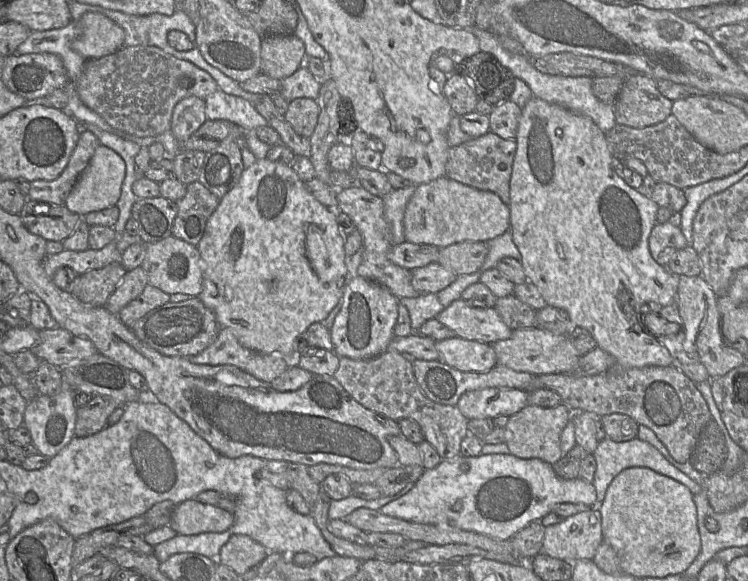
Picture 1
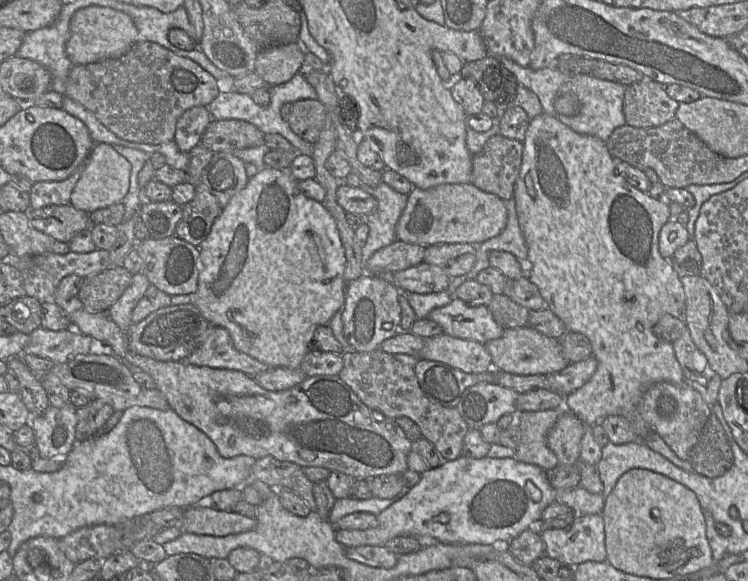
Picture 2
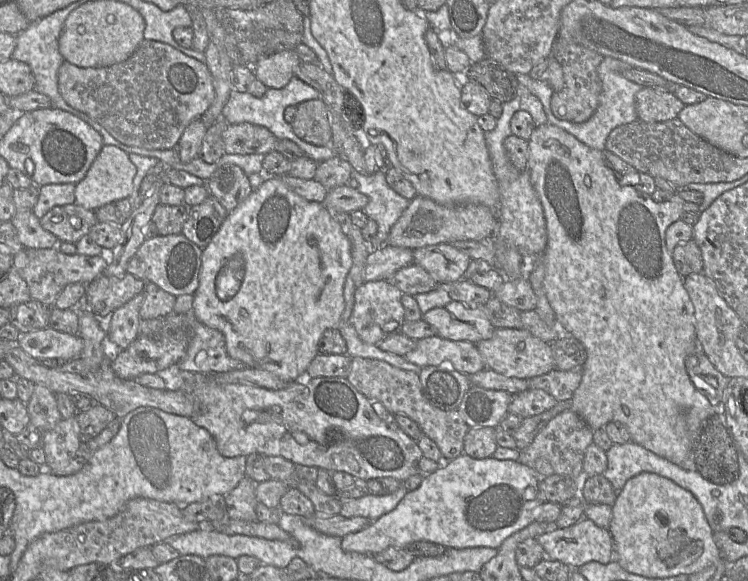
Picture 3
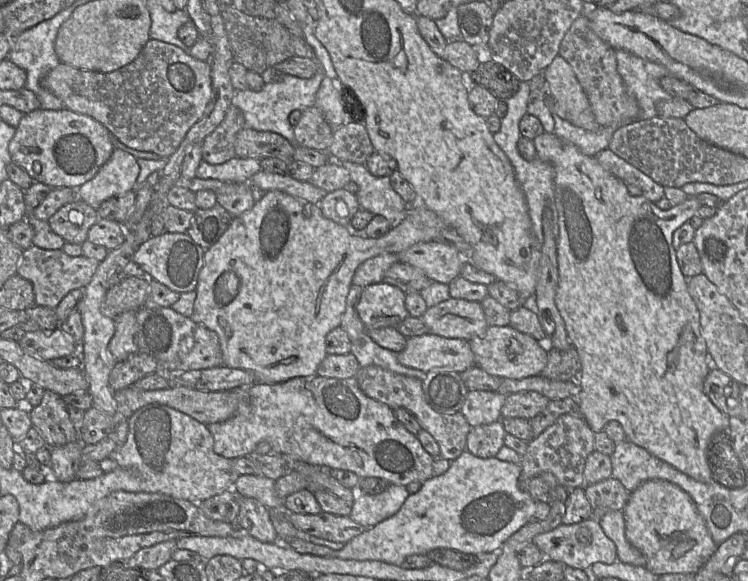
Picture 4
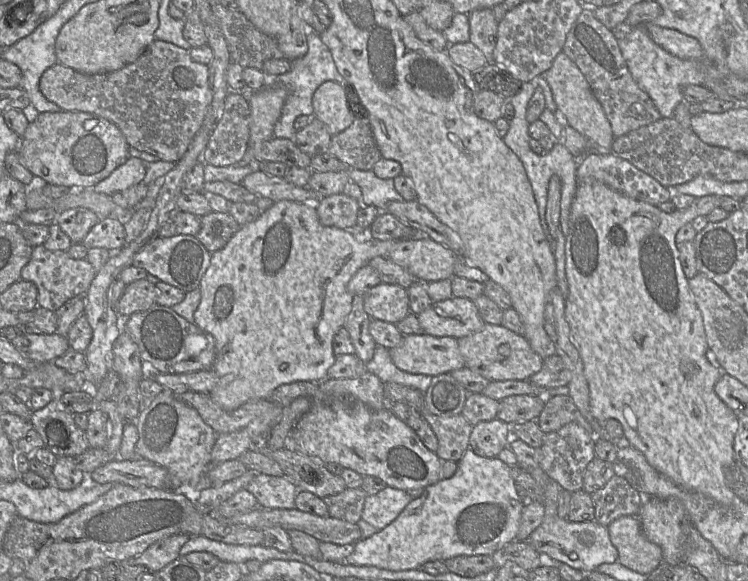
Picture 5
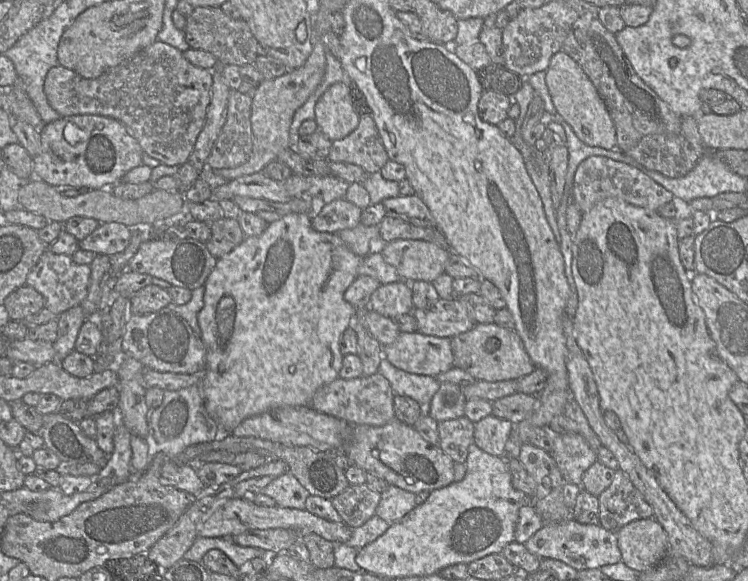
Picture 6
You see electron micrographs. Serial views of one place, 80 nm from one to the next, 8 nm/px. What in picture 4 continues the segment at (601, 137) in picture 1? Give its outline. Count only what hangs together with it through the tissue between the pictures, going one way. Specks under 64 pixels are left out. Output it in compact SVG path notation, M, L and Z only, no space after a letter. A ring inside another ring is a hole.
M544 132L533 139L537 158L550 163L554 168L554 201L558 213L559 234L557 240L558 284L555 303L562 316L567 335L576 348L581 369L578 375L579 393L577 403L583 419L594 432L600 432L610 421L621 424L626 440L644 448L653 456L668 463L682 473L700 482L713 482L708 463L708 448L712 437L718 432L728 432L729 417L721 412L703 391L707 374L714 366L708 353L706 342L701 334L698 308L688 292L687 280L677 262L676 249L672 238L674 231L697 215L702 206L696 197L688 197L683 203L672 206L668 210L660 209L644 196L632 195L626 184L606 171L593 156L582 153L576 146L561 139L555 133Z

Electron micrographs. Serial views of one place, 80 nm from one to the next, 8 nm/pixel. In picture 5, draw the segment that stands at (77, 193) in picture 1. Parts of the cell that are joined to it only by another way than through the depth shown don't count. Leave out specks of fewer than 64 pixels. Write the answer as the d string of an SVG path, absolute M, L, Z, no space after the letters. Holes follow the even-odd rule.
M131 156L125 163L118 166L111 174L95 184L93 190L98 193L112 195L141 183L146 174L143 160Z

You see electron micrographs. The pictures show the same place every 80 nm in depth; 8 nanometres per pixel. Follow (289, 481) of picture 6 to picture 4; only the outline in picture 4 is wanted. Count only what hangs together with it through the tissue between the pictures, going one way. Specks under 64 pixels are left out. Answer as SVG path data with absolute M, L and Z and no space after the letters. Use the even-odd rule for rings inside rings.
M238 476L233 484L233 490L244 498L252 498L268 509L283 509L284 500L275 491L275 481L264 476Z

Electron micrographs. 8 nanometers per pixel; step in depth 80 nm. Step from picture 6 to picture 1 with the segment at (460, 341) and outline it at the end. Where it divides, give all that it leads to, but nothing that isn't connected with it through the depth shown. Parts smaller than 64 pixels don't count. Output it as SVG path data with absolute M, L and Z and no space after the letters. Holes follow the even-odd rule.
M539 327L513 330L508 339L497 341L492 346L498 365L518 372L528 372L534 376L568 373L581 357L568 335L555 334Z

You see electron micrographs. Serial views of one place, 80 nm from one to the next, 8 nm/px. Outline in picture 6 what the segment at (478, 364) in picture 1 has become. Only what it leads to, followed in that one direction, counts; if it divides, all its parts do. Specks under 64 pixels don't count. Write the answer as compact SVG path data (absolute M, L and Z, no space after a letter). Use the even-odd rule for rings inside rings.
M419 331L400 333L393 343L383 346L383 356L395 367L419 375L436 377L454 367L451 339L425 335Z

